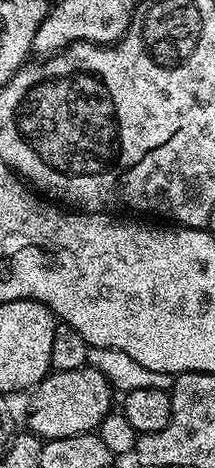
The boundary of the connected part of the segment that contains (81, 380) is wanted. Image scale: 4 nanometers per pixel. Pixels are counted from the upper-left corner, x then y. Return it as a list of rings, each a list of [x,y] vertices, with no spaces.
[[[86,365],[81,370],[70,372],[52,370],[34,387],[30,397],[27,429],[40,439],[47,440],[95,431],[113,409],[114,391],[102,372]]]

